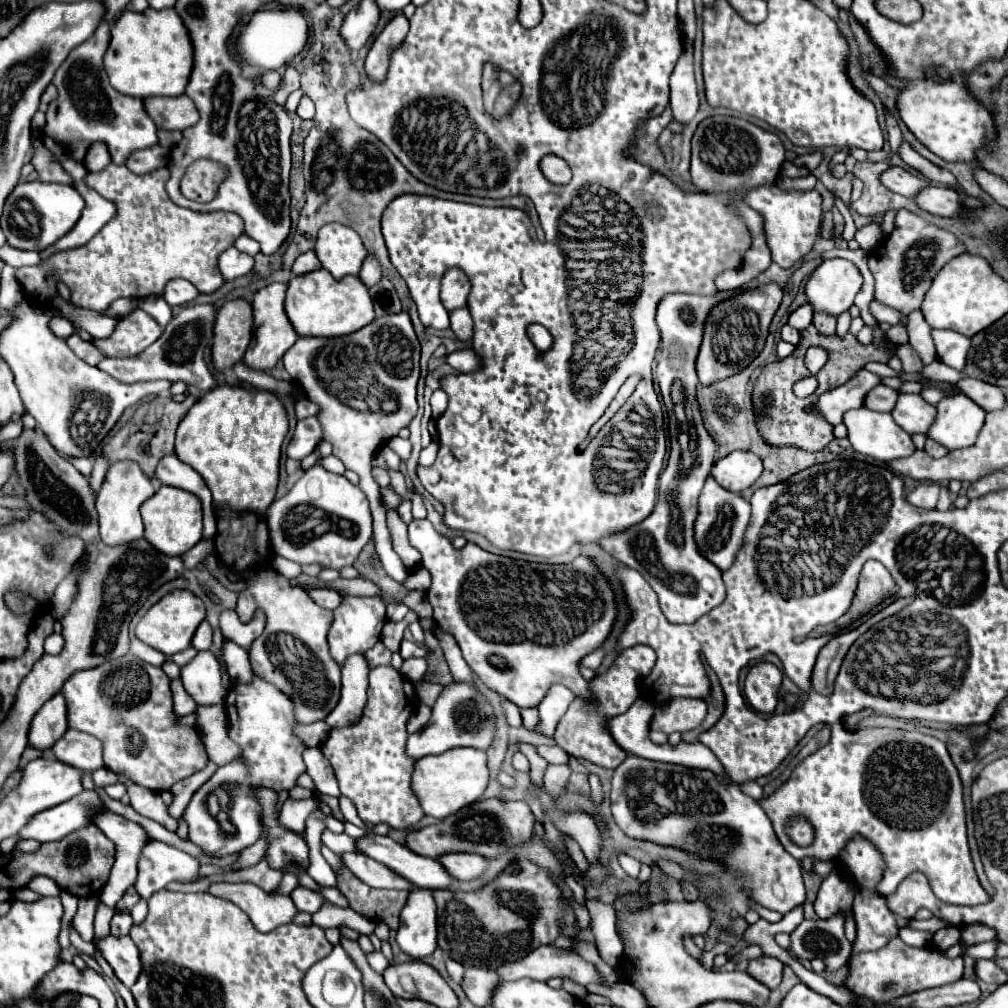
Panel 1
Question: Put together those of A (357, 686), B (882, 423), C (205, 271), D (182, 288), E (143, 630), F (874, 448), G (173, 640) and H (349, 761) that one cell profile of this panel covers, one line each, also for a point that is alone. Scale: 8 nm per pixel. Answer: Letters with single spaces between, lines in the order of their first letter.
A
B F
C
D
E G
H

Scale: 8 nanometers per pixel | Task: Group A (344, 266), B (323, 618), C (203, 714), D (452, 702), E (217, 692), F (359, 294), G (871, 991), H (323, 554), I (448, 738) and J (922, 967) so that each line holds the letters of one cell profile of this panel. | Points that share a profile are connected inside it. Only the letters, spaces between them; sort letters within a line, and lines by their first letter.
A
B
C
D I
E
F
G J
H

